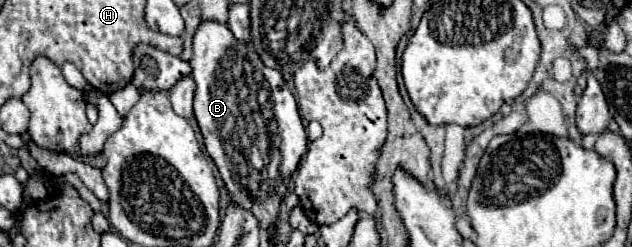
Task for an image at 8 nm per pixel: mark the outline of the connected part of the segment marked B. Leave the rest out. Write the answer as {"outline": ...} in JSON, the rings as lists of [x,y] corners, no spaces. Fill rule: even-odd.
{"outline":[[[202,22],[194,34],[194,54],[190,58],[192,78],[196,82],[194,114],[204,136],[204,144],[214,164],[218,166],[222,180],[230,192],[230,198],[260,220],[262,228],[270,228],[278,220],[278,206],[286,194],[286,184],[296,172],[300,158],[306,154],[306,132],[298,114],[296,98],[290,92],[280,70],[264,66],[260,56],[248,42],[238,42],[230,28],[220,22]],[[256,90],[268,90],[268,100],[278,124],[280,136],[280,160],[272,160],[268,154],[260,154],[256,146],[256,122],[252,114],[256,110]]]}

